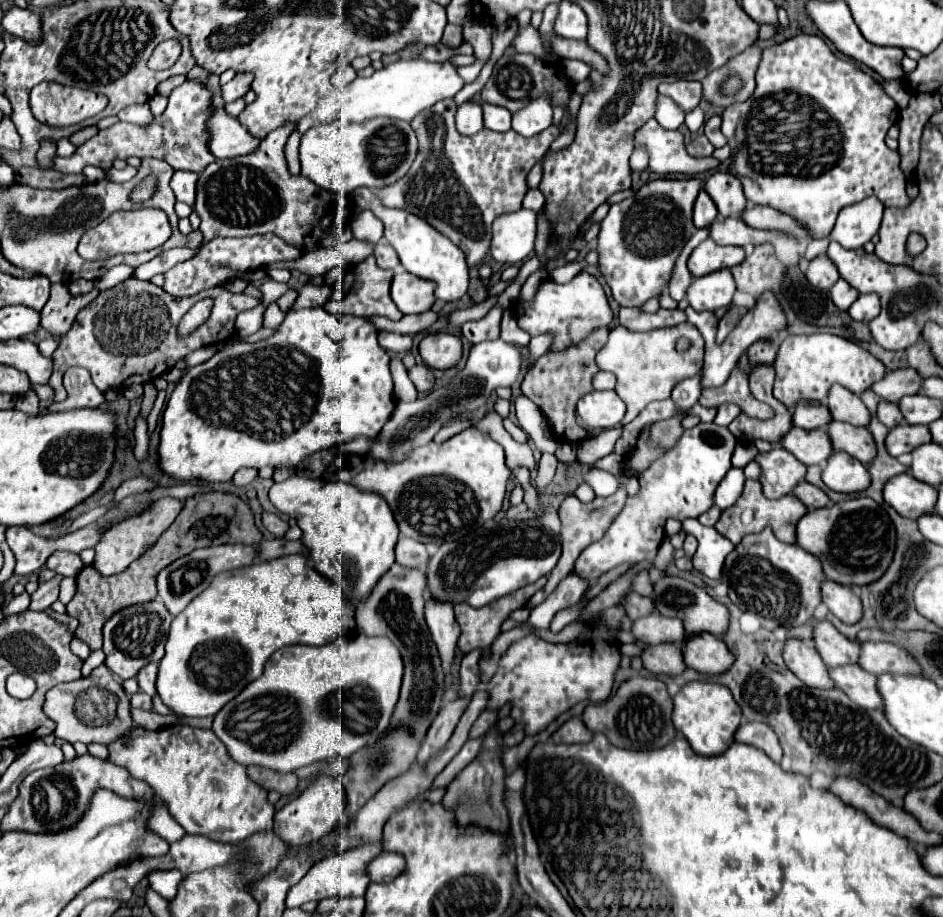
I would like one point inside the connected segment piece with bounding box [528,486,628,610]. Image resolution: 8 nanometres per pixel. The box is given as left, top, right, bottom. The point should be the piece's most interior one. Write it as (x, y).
(582, 524)

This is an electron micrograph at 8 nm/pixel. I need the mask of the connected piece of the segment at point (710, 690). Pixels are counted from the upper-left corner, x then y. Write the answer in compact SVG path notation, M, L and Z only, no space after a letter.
M690 682L674 696L672 722L700 756L718 756L730 748L734 734L742 724L740 706L732 700L728 688L710 682Z

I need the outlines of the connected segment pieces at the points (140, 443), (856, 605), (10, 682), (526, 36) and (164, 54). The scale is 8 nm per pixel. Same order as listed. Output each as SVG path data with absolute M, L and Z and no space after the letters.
M138 415L136 419L133 435L135 440L135 445L133 448L134 455L138 461L142 461L147 457L149 436L148 423L141 415Z
M826 580L822 584L822 600L828 606L828 610L844 624L860 622L862 600L850 588L844 588L842 584L832 584L832 580Z
M7 678L6 680L6 692L12 698L28 698L32 696L34 688L36 684L30 678Z
M522 10L518 16L516 16L516 20L518 20L518 24L520 24L520 34L518 34L518 38L514 40L514 44L512 44L512 48L516 50L516 52L528 52L528 54L534 54L534 56L548 56L550 60L558 60L546 46L544 46L544 42L542 42L542 38L540 38L540 34L538 34L538 30L534 30L532 26L530 26L530 16L532 16L532 12L530 10Z
M168 39L164 44L156 48L152 58L148 60L148 66L152 70L166 70L173 66L182 52L182 45L178 39Z

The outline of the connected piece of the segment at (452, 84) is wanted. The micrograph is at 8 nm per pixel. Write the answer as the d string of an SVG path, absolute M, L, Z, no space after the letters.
M400 58L368 78L356 78L350 86L338 92L324 96L318 106L310 112L318 122L330 122L344 118L348 122L366 122L376 116L388 116L396 120L410 122L418 112L430 108L432 104L454 98L464 86L464 80L458 76L458 66L452 62L428 62L424 58Z

